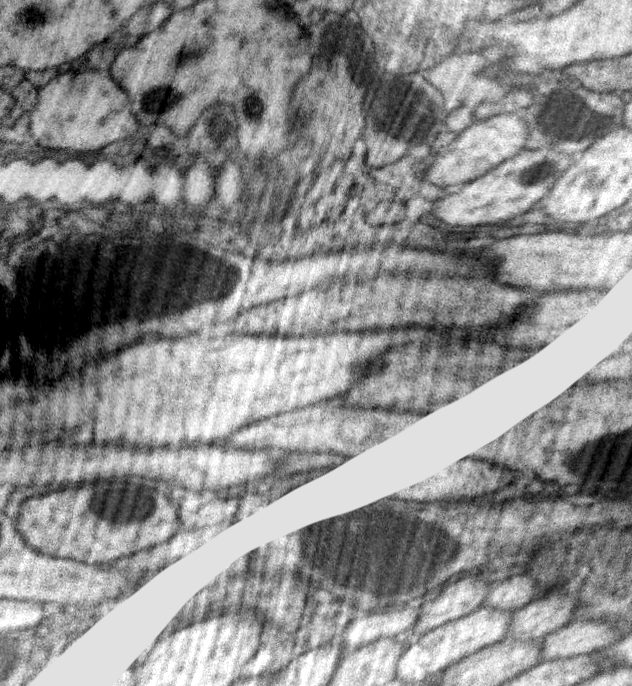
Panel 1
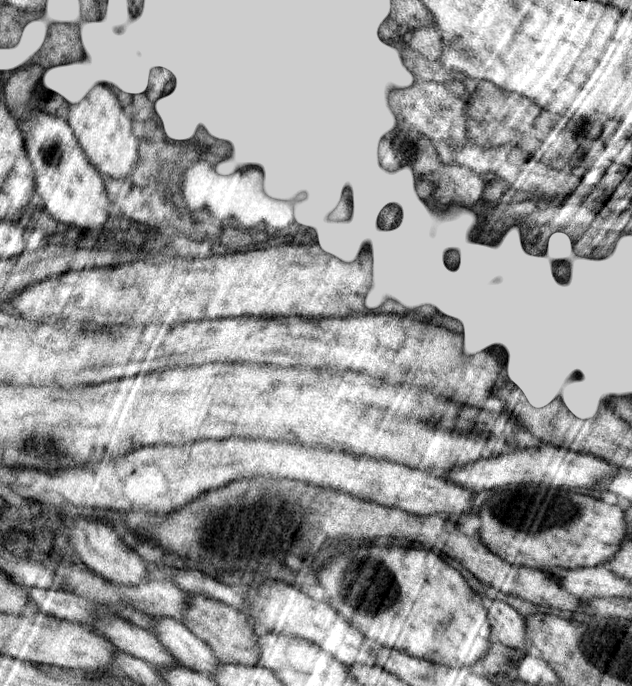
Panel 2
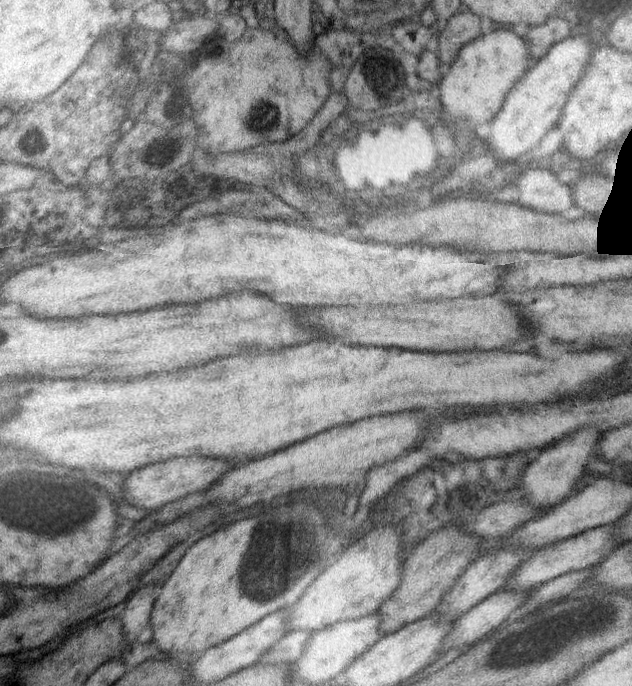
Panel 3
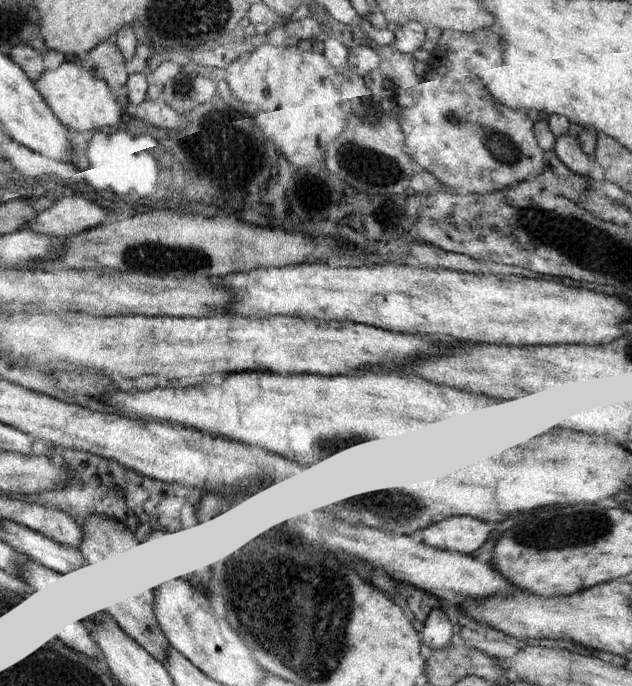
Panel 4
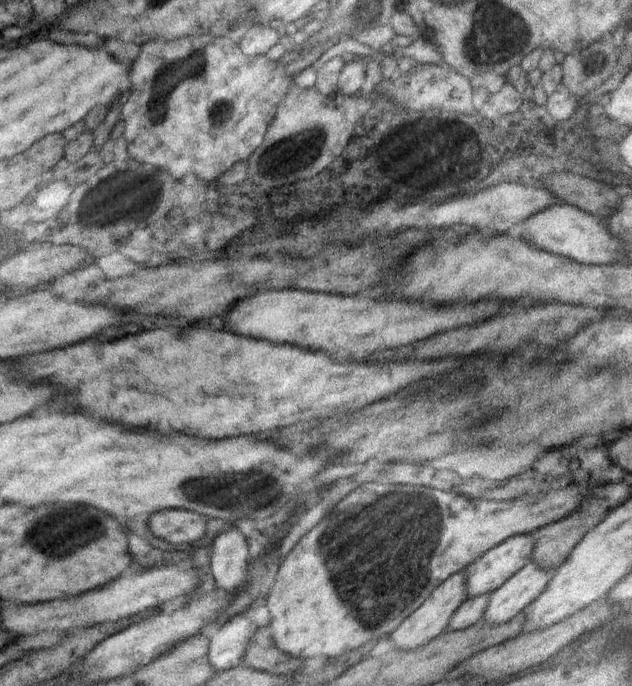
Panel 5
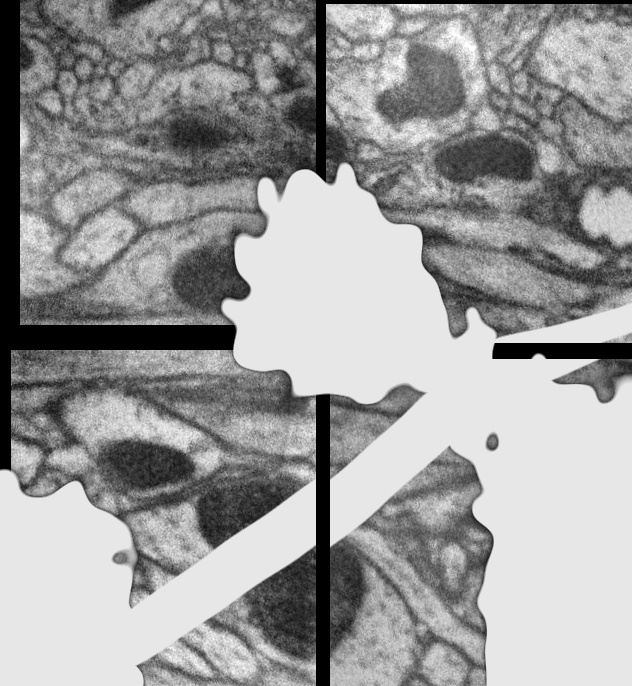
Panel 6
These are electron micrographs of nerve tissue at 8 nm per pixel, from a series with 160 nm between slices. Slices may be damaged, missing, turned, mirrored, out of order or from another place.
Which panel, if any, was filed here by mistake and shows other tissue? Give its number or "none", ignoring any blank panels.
none

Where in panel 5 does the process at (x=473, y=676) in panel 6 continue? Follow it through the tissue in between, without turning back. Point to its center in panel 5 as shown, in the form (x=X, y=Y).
(x=188, y=667)

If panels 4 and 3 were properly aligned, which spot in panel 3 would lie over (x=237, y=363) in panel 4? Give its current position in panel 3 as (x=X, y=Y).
(x=363, y=346)

